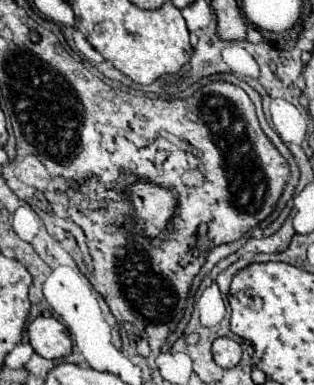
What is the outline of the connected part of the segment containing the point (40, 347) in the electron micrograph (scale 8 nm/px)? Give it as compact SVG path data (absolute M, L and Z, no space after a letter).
M38 316L28 324L28 340L36 354L48 360L66 358L72 352L68 328L54 316Z

